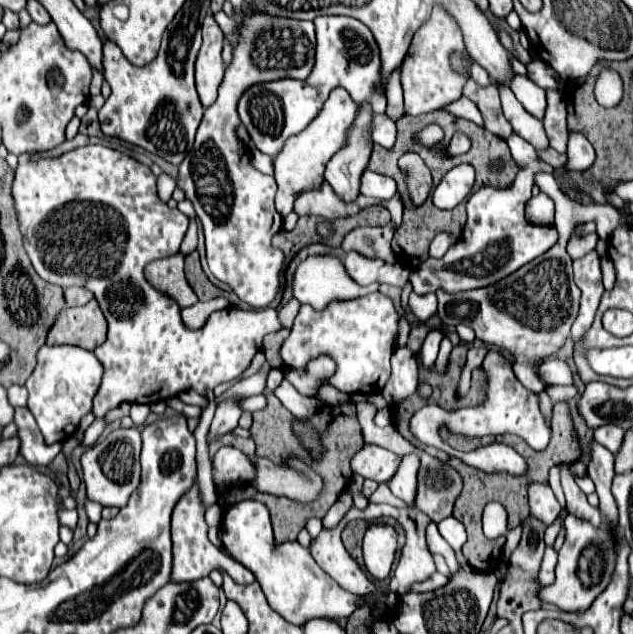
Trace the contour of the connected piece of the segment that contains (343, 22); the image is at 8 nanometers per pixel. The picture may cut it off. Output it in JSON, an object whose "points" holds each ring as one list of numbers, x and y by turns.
{"points":[[318,16,314,24,318,34,318,50,312,76,304,82,282,78,254,84,242,94,238,102,238,116,256,148,264,154,278,156,286,140,300,134,320,112,330,90,336,86,346,88,358,103,369,102,375,113,385,113,386,96,380,83,380,48,366,24,350,16]]}

